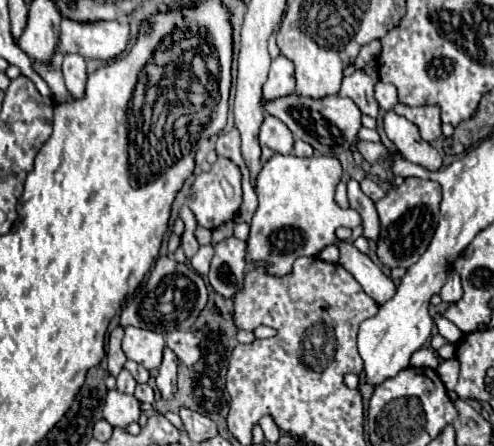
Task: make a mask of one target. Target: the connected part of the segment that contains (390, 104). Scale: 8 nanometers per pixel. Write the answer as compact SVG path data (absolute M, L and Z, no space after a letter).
M378 82L376 84L376 100L380 104L380 110L392 110L396 104L398 104L398 90L396 86L392 84L386 84L386 82Z

